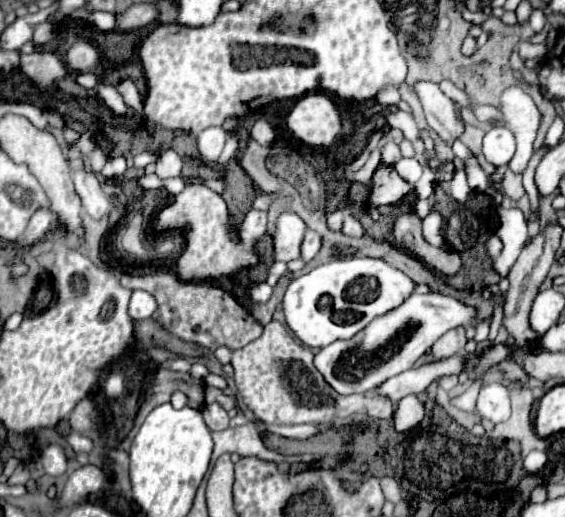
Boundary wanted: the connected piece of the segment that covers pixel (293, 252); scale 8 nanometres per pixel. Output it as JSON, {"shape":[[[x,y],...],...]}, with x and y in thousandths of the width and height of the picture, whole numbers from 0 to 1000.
{"shape":[[[497,414],[487,429],[487,503],[526,503],[533,499],[533,468],[543,445],[540,429],[522,414]]]}

